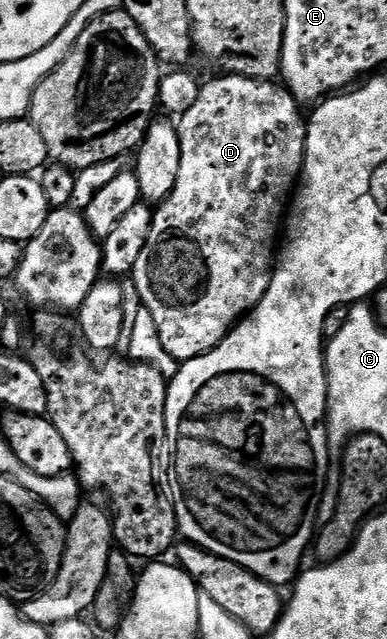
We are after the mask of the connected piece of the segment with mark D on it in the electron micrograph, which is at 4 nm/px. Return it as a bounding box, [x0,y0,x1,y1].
[133,75,307,363]

